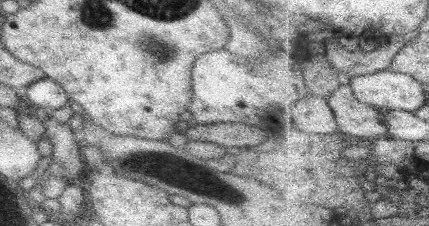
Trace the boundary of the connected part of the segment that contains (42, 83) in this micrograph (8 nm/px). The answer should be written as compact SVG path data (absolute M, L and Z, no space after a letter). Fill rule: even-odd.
M44 77L32 82L21 91L37 107L52 112L68 105L66 92L60 87L60 84Z

